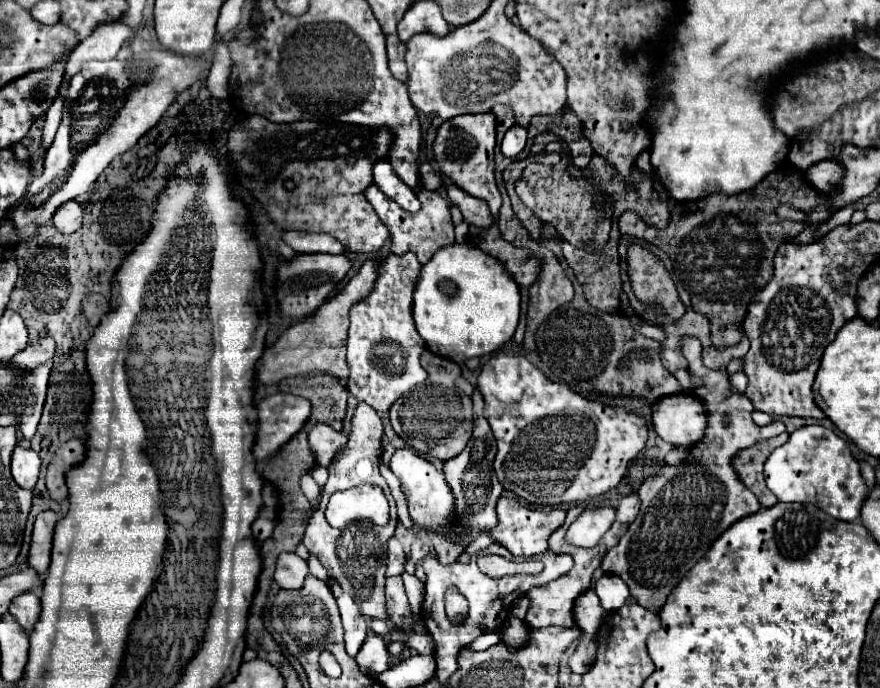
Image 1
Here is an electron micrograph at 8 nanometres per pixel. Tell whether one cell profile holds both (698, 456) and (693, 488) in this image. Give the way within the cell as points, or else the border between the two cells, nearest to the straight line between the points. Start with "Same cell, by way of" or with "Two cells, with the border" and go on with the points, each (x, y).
Same cell, by way of (700, 473)

